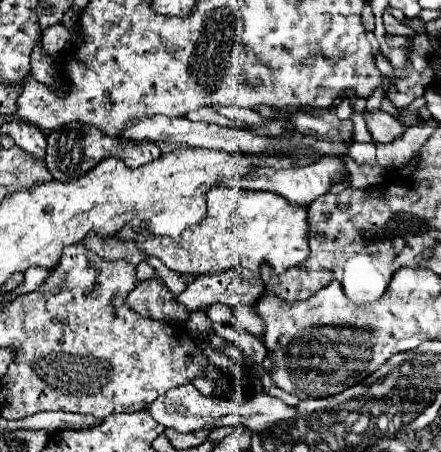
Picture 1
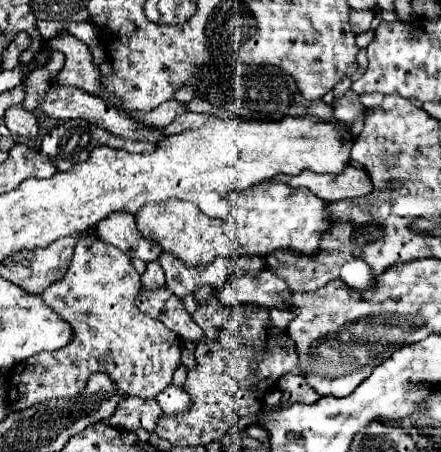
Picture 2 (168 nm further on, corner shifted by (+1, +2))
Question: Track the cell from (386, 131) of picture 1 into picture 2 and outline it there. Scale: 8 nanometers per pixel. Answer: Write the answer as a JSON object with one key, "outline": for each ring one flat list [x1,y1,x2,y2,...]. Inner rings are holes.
{"outline":[[353,90,345,92,343,98,335,98,331,106,333,106,333,118,339,120,339,122,343,122,343,124,347,124,347,126,353,124,353,118,365,116,365,112,367,112,367,110,361,106,359,96,357,96]]}

